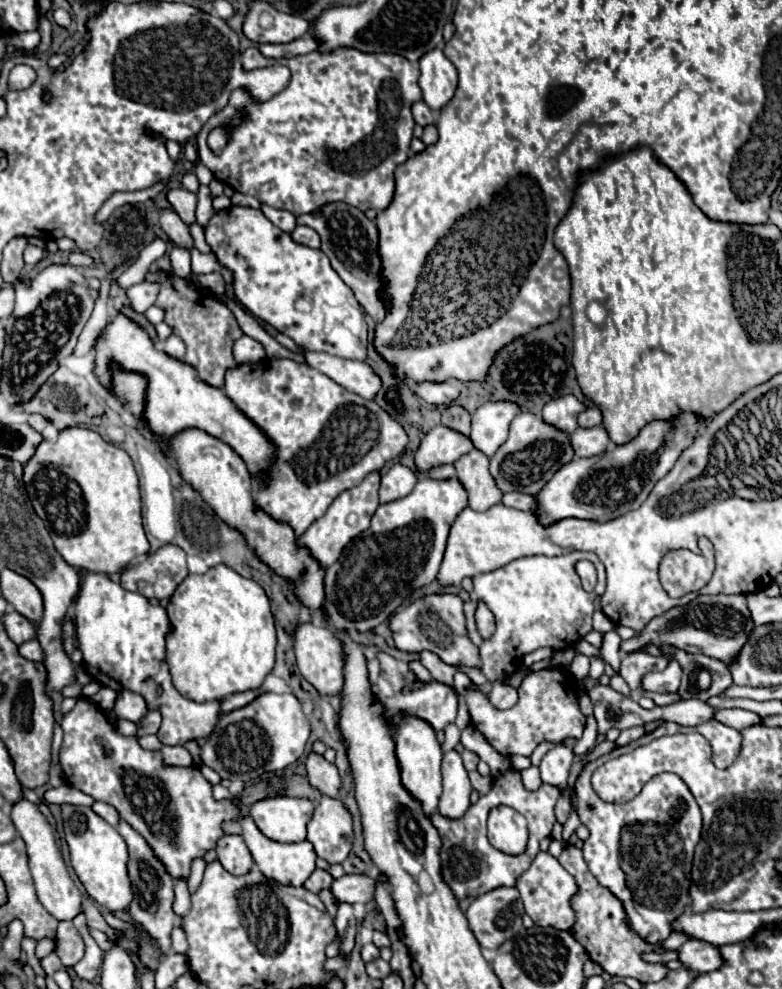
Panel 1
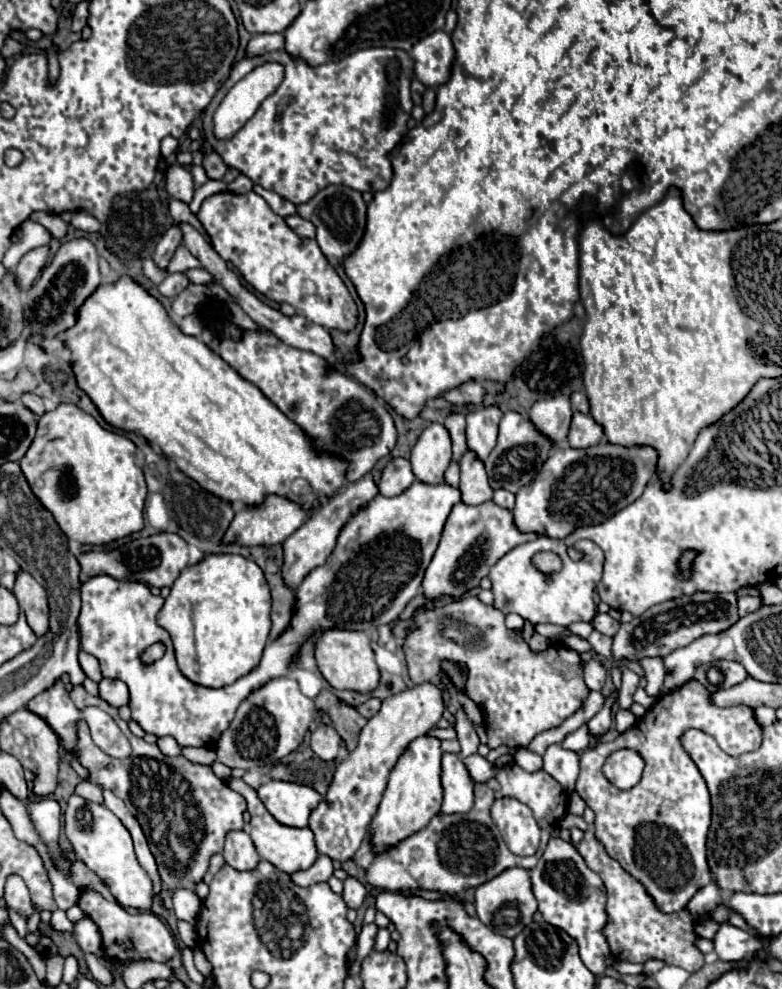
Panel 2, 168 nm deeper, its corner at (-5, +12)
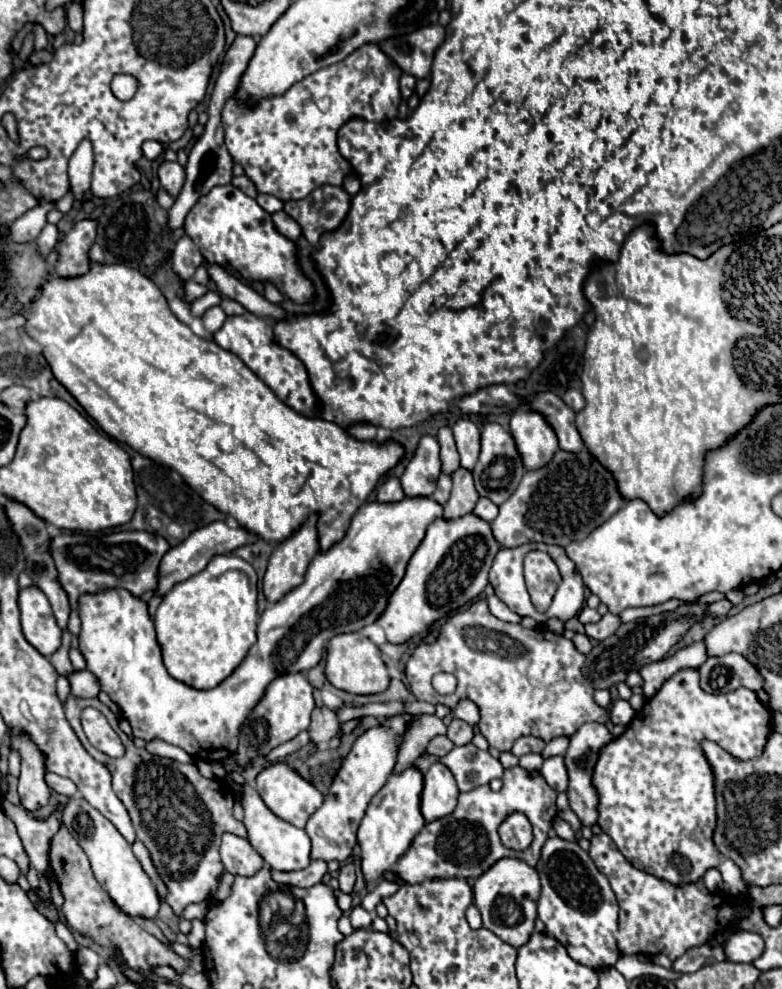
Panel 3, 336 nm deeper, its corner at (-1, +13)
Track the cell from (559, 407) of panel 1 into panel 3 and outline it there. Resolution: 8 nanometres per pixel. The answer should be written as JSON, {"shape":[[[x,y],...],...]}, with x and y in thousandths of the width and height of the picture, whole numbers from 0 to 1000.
{"shape":[[[676,413],[661,415],[653,421],[651,435],[674,475],[697,471],[715,455],[712,441],[707,433],[697,429],[697,421],[692,421],[692,417],[676,417]]]}

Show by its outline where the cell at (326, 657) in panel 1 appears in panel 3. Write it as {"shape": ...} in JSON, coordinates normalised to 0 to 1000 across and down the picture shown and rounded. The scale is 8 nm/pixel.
{"shape":[[[462,639],[431,641],[418,649],[416,684],[428,696],[449,702],[482,702],[497,694],[497,681],[487,667],[485,655]]]}

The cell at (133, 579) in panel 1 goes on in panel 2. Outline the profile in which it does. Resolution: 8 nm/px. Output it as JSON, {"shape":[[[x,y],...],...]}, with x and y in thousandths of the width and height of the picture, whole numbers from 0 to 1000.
{"shape":[[[201,539],[193,543],[175,543],[155,553],[147,553],[142,557],[104,557],[98,561],[98,567],[104,571],[101,585],[104,589],[114,587],[121,581],[139,581],[150,587],[175,587],[185,589],[188,594],[219,594],[229,579],[242,571],[239,551],[226,543],[224,539]]]}

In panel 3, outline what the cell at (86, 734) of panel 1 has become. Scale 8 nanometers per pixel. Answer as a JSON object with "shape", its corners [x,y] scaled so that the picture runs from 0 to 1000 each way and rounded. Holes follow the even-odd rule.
{"shape":[[[88,702],[88,706],[83,708],[83,724],[93,734],[96,742],[101,744],[104,752],[109,754],[109,758],[124,770],[147,772],[145,799],[152,805],[152,809],[160,813],[170,837],[175,841],[175,847],[191,857],[201,884],[206,886],[206,890],[211,890],[211,896],[216,898],[216,906],[211,910],[221,918],[221,922],[231,924],[239,914],[265,910],[270,902],[277,898],[280,886],[285,884],[285,874],[280,870],[283,843],[295,841],[308,847],[316,845],[313,835],[298,827],[301,809],[295,799],[293,797],[285,799],[285,793],[280,789],[267,789],[257,785],[249,772],[231,772],[216,766],[198,764],[185,756],[175,756],[170,748],[152,736],[145,720],[124,706],[109,708]],[[109,714],[119,714],[137,724],[139,732],[152,742],[160,754],[157,766],[139,766],[137,762],[127,760],[114,752],[101,730],[104,718]]]}

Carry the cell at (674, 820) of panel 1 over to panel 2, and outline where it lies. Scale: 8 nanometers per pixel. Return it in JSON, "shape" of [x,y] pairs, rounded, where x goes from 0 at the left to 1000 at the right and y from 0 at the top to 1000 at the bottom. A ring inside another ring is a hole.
{"shape":[[[884,687],[853,703],[845,703],[838,713],[786,749],[748,757],[743,761],[743,784],[735,796],[751,816],[761,820],[761,844],[776,862],[825,895],[827,903],[850,923],[879,917],[881,909],[912,889],[904,873],[909,806],[891,774],[881,761],[871,757],[871,743],[879,737],[896,737],[914,745],[919,755],[932,763],[965,759],[976,749],[973,733],[960,715],[917,715],[909,709],[909,701],[894,689]],[[792,757],[809,757],[825,769],[820,790],[807,798],[789,798],[771,784],[774,767]]]}

